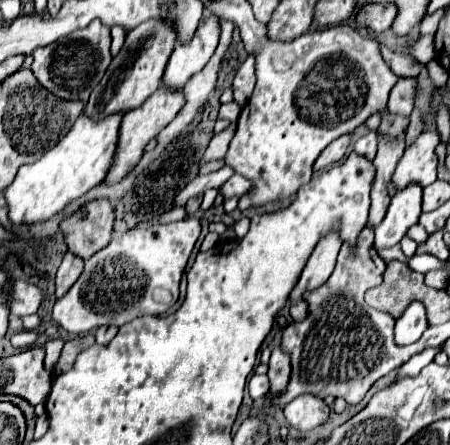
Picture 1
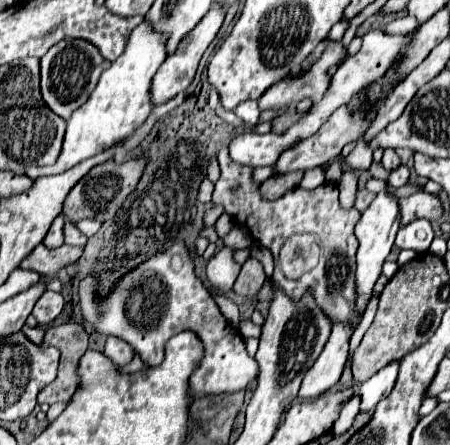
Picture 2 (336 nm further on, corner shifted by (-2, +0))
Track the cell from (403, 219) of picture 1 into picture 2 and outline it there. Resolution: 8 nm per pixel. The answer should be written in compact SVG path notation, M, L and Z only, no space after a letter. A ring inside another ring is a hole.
M416 219L408 227L402 227L398 231L394 245L398 249L412 249L418 255L422 255L424 251L428 251L430 243L432 243L432 237L434 237L434 231L430 227L430 221Z

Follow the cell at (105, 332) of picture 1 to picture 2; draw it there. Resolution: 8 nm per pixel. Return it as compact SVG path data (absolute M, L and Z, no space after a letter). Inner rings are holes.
M108 337L104 355L106 355L114 365L128 365L128 363L134 359L134 349L132 349L126 341L122 341L122 339L118 339L118 337Z

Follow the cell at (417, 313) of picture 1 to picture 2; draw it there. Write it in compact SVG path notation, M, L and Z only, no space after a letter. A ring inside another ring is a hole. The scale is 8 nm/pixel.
M392 361L390 365L386 365L384 369L380 369L374 377L370 377L364 383L360 383L358 385L360 411L362 413L372 411L380 399L384 399L386 395L390 395L396 377L398 377L398 361Z

